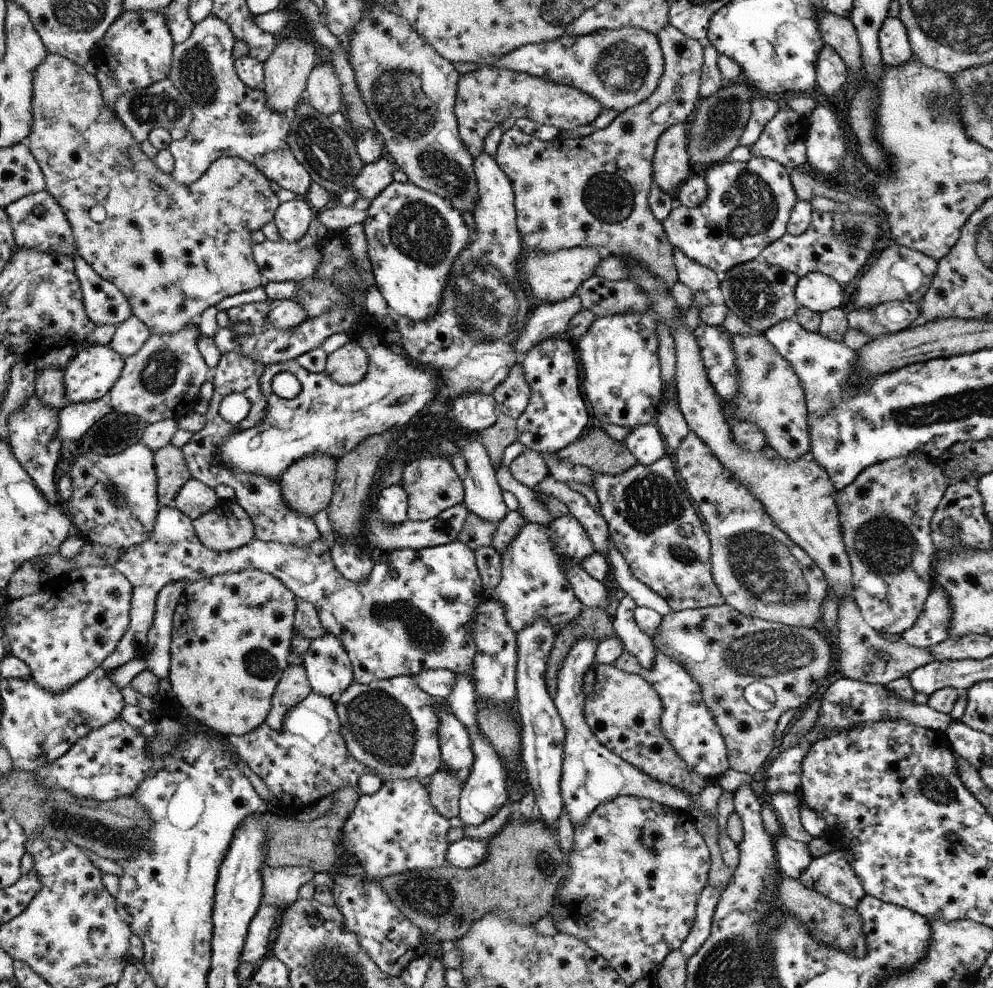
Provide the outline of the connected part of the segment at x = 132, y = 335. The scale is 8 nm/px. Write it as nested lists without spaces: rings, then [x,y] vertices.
[[[132,315],[116,327],[109,345],[126,360],[136,354],[152,334],[151,330],[136,315]]]

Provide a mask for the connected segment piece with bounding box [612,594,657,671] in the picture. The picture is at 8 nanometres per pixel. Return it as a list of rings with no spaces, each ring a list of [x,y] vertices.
[[[625,594],[617,604],[612,624],[618,638],[623,642],[623,648],[639,659],[645,671],[653,665],[657,652],[652,639],[635,621],[636,607],[635,599]]]

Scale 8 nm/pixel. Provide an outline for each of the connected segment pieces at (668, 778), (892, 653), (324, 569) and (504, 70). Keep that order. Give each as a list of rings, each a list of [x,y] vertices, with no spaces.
[[[593,664],[584,675],[583,684],[583,693],[585,694],[584,718],[600,744],[603,744],[616,756],[623,758],[638,770],[660,782],[682,788],[692,795],[700,794],[707,788],[707,778],[692,770],[684,762],[684,759],[679,757],[677,750],[671,745],[668,738],[665,737],[664,730],[662,730],[661,718],[661,715],[664,714],[664,702],[659,691],[647,679],[641,674],[635,675],[624,672],[614,665]]]
[[[852,597],[840,601],[838,609],[838,670],[844,677],[867,683],[881,684],[885,687],[900,677],[909,675],[918,667],[936,661],[935,654],[930,649],[912,646],[906,641],[885,639],[880,632],[875,631],[865,620]]]
[[[168,505],[160,510],[152,536],[142,545],[126,550],[114,567],[130,580],[134,587],[134,599],[131,601],[130,626],[124,633],[124,642],[120,642],[120,650],[116,650],[116,654],[111,654],[110,660],[100,666],[106,673],[115,671],[120,665],[126,664],[133,658],[144,657],[148,653],[148,634],[155,622],[158,596],[166,585],[182,579],[190,584],[200,578],[217,574],[258,569],[275,575],[299,600],[314,605],[323,629],[339,638],[344,650],[350,655],[356,682],[367,685],[372,681],[388,680],[404,675],[415,676],[430,669],[448,669],[458,675],[467,675],[473,684],[475,682],[473,662],[477,651],[475,637],[471,633],[471,622],[477,607],[487,593],[475,563],[475,551],[457,538],[443,545],[424,547],[417,551],[402,549],[392,552],[390,562],[375,564],[367,576],[367,581],[355,583],[338,572],[322,536],[307,545],[294,543],[285,545],[254,538],[240,549],[216,552],[200,542],[195,533],[194,520],[180,509]]]
[[[480,66],[475,71],[463,73],[459,78],[455,102],[459,134],[474,160],[484,152],[483,146],[489,132],[506,118],[530,119],[541,125],[555,126],[560,132],[575,132],[578,126],[594,122],[603,110],[603,104],[596,97],[578,87],[513,71],[508,67],[494,66]]]

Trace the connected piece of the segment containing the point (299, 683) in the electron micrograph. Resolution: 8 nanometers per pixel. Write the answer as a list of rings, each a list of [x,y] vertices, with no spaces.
[[[289,664],[278,684],[278,688],[275,690],[271,712],[265,723],[279,732],[286,724],[286,718],[290,715],[290,710],[306,700],[312,691],[305,666],[303,664]]]

